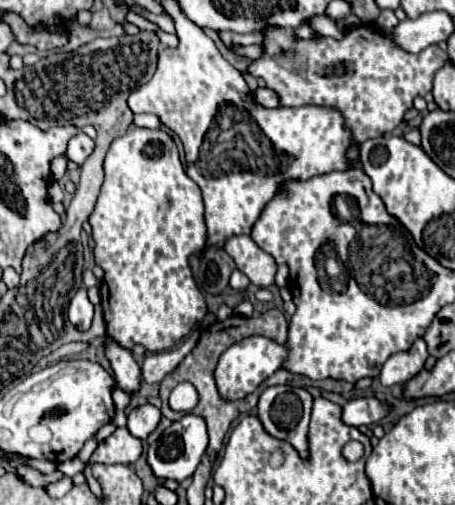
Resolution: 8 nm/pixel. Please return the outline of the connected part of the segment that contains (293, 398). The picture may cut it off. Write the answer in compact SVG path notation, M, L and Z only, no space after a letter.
M270 386L262 392L258 402L258 418L264 424L266 432L290 442L302 458L308 456L308 422L310 422L310 410L312 410L312 396L306 388L294 388L294 386Z

